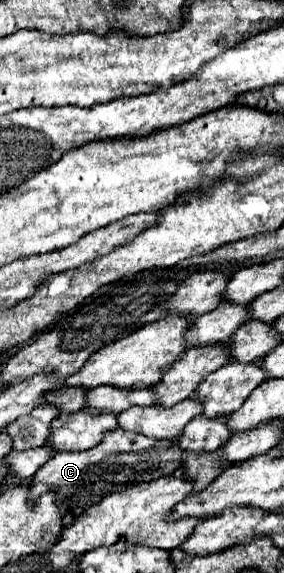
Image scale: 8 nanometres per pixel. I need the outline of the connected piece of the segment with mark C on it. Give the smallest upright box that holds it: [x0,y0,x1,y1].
[31,431,183,515]

